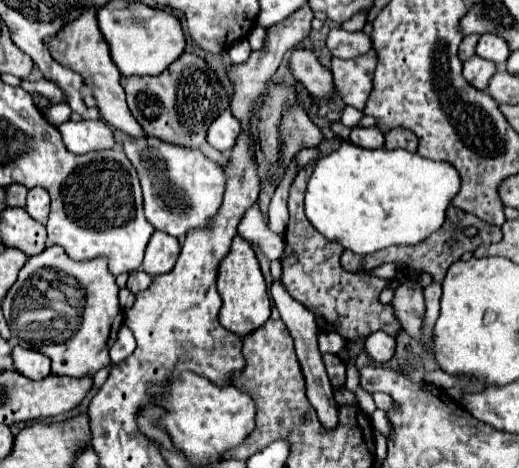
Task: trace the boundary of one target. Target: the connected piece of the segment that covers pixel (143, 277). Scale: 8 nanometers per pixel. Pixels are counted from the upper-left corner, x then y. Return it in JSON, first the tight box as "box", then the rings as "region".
{"box":[128,271,152,295],"region":[[[136,271],[136,273],[132,273],[130,277],[128,277],[128,289],[134,293],[134,295],[138,295],[140,291],[144,291],[144,289],[148,289],[150,287],[150,283],[152,283],[152,277],[148,275],[148,273],[144,273],[144,271]]]}

